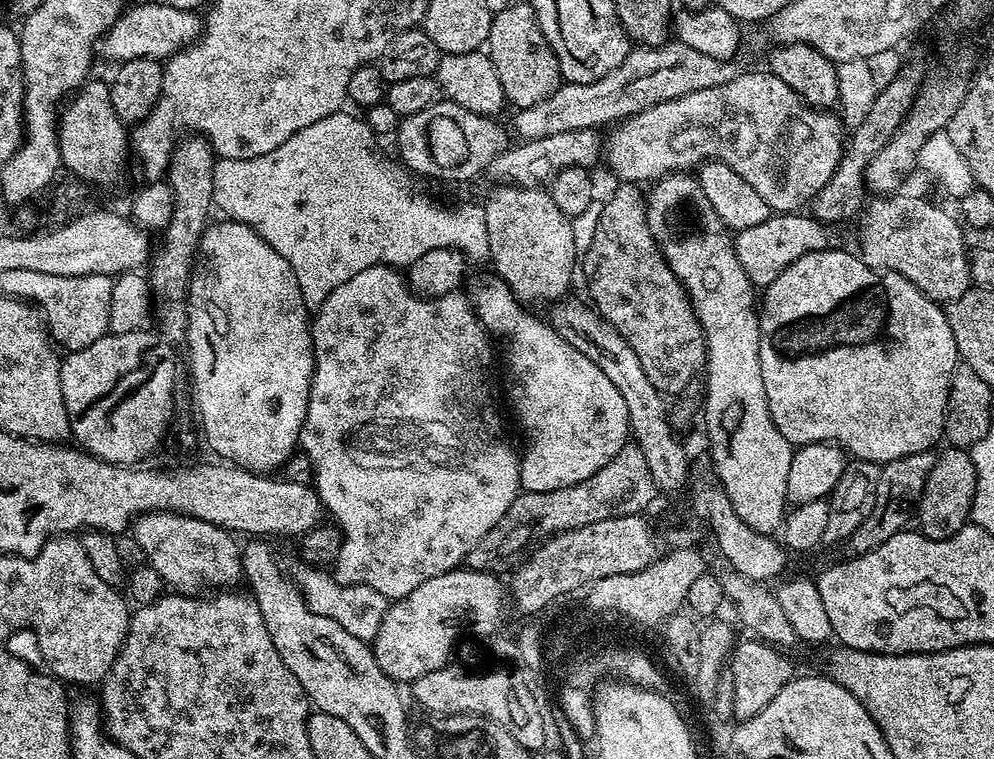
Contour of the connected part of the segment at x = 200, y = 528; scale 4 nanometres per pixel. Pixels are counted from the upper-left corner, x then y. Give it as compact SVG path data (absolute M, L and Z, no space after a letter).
M149 510L143 516L136 517L130 528L130 535L141 548L147 567L158 570L158 574L169 589L186 596L200 596L217 591L216 536L218 536L218 530L210 522L202 522L193 516L182 516L175 510L169 510L169 512Z

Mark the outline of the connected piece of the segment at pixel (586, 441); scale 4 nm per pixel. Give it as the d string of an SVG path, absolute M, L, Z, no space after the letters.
M489 274L485 280L478 281L470 291L470 299L485 332L497 341L504 340L504 348L508 351L508 400L528 439L528 449L520 456L521 489L550 492L574 486L577 478L585 480L602 470L602 466L614 459L618 450L630 440L626 402L622 402L618 386L599 372L586 354L570 346L570 342L566 342L547 319L539 320L499 276Z

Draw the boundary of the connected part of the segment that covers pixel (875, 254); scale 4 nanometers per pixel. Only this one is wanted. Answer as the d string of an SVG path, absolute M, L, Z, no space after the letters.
M904 195L881 196L863 209L859 251L871 268L902 274L922 294L947 306L973 287L970 252L964 249L965 229L946 209L920 196Z

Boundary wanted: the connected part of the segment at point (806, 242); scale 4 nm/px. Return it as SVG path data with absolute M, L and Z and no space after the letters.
M800 212L773 214L759 226L750 226L735 233L736 257L738 262L742 262L742 270L746 270L752 285L764 290L774 282L774 278L778 278L778 274L782 274L782 270L786 270L803 256L811 252L827 251L830 247L828 232L829 225L815 220L811 214Z

